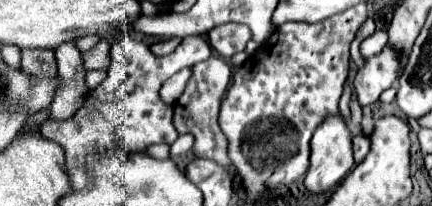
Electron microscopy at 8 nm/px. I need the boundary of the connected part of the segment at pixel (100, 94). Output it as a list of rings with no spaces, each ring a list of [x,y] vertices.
[[[187,36],[183,38],[183,42],[177,46],[177,50],[169,56],[155,56],[147,44],[139,42],[139,40],[131,40],[131,38],[123,38],[119,42],[115,42],[111,46],[111,66],[107,70],[107,78],[89,92],[89,96],[85,98],[83,106],[75,112],[75,116],[71,116],[69,120],[47,120],[41,124],[39,132],[43,138],[57,142],[63,150],[65,150],[65,158],[67,158],[67,172],[71,178],[71,186],[73,190],[85,190],[91,184],[91,178],[87,176],[87,166],[89,166],[89,158],[93,154],[103,154],[107,150],[115,150],[115,148],[127,148],[133,144],[133,150],[145,150],[151,144],[173,144],[173,140],[179,136],[177,130],[173,128],[171,122],[171,106],[167,106],[161,98],[159,98],[159,88],[163,86],[163,82],[167,78],[171,78],[177,70],[181,68],[191,68],[193,64],[207,60],[211,56],[211,46],[207,44],[207,40],[203,36]]]

